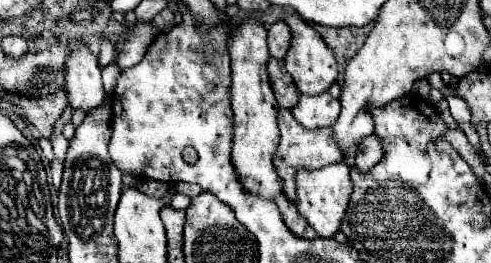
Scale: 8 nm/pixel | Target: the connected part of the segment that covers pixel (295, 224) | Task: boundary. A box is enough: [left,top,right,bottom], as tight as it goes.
[275,196,307,236]

